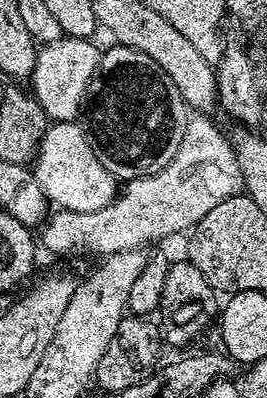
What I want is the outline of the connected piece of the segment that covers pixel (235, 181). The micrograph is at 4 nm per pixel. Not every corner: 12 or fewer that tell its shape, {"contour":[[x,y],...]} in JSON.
{"contour":[[192,117],[173,160],[42,227],[99,256],[190,231],[244,193],[230,137]]}

